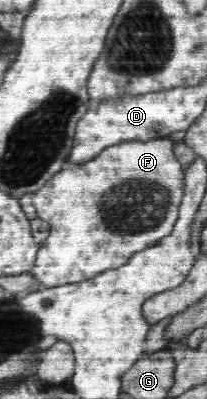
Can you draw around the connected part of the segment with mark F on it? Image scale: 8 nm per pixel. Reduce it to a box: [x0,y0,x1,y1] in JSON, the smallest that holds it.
[29,137,184,289]

